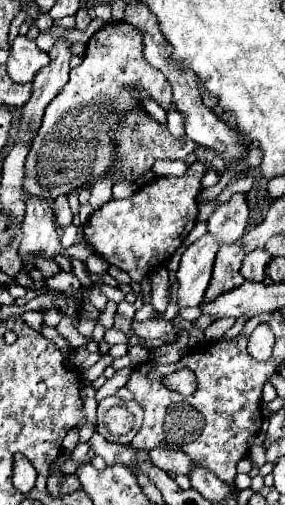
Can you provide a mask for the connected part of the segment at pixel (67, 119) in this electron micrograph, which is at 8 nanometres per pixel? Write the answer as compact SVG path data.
M124 21L108 23L90 37L84 61L70 71L68 83L46 107L42 127L26 158L24 191L42 199L56 199L106 175L106 167L114 163L114 123L126 111L144 107L134 87L144 89L162 109L174 109L168 79L162 71L154 71L142 55L142 33Z

